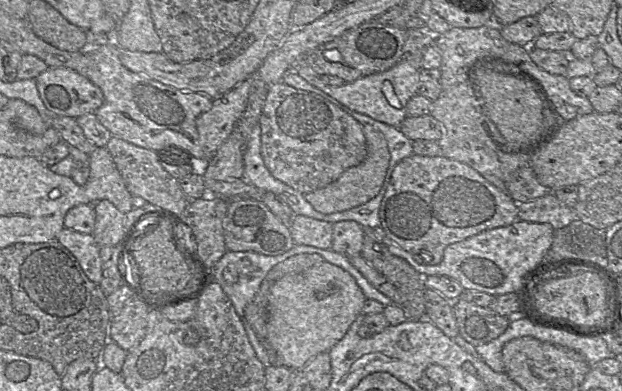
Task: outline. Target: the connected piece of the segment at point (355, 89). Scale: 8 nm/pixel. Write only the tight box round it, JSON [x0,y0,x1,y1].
[292,55,422,127]

